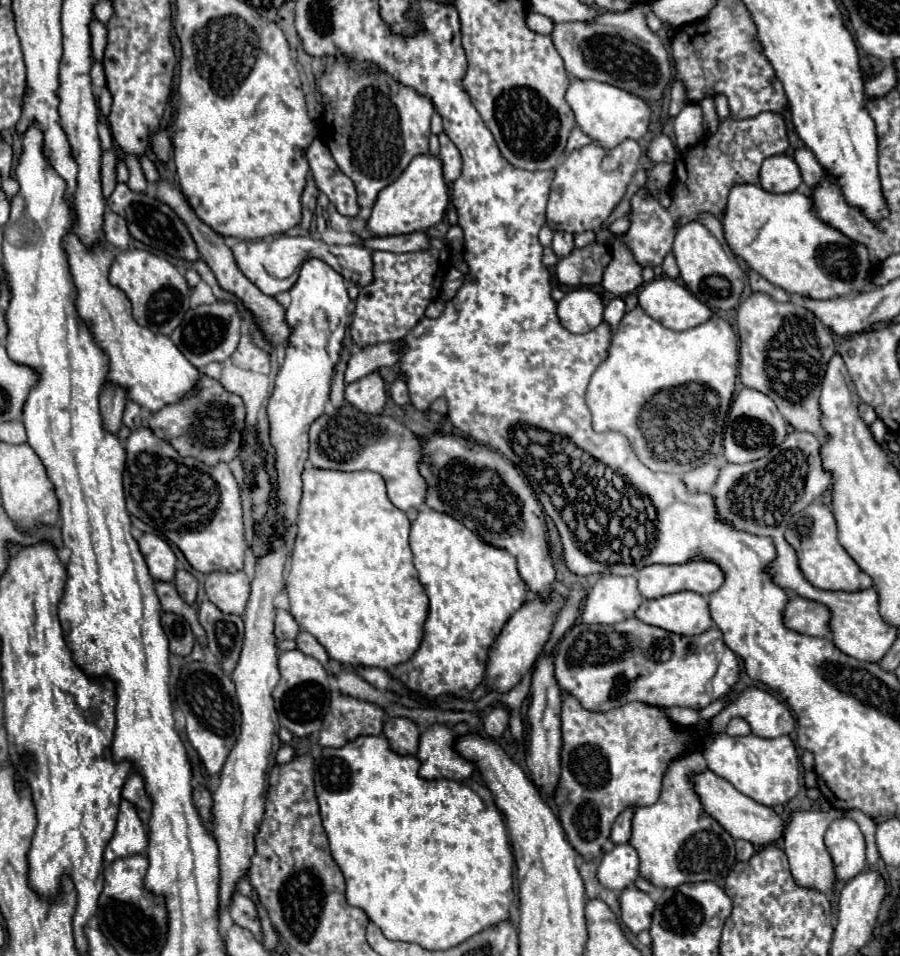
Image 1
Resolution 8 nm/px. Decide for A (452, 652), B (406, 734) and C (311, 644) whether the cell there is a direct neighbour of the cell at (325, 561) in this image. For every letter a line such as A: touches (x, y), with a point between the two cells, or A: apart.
A: touches (423, 590)
B: apart
C: touches (318, 642)

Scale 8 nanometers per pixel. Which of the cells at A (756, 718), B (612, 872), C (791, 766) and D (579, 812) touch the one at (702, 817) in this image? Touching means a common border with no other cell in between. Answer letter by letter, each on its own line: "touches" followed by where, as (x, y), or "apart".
A: apart
B: touches (637, 856)
C: touches (705, 760)
D: touches (664, 776)

